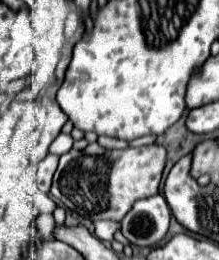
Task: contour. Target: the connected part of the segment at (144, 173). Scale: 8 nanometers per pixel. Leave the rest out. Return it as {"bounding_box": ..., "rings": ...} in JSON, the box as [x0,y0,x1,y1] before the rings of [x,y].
{"bounding_box":[50,143,166,221],"rings":[[[90,143],[84,151],[70,149],[60,157],[60,165],[54,175],[50,193],[68,211],[84,219],[122,221],[122,217],[132,209],[134,201],[158,193],[164,163],[166,163],[166,149],[162,145],[108,151],[98,143]]]}

